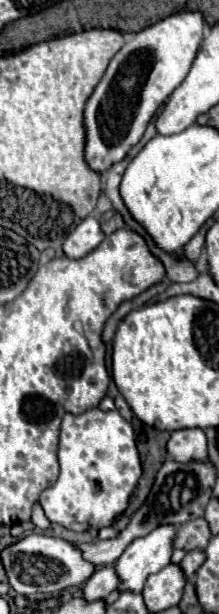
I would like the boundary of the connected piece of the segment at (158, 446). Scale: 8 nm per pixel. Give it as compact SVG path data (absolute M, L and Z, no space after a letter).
M134 419L132 425L134 425L134 431L136 431L136 445L138 445L138 453L142 457L142 467L144 467L142 479L140 479L138 489L134 493L134 499L132 499L132 507L136 507L138 499L140 499L140 505L146 501L158 469L168 457L164 445L168 443L170 433L168 431L158 431L154 427L148 427L138 419Z

